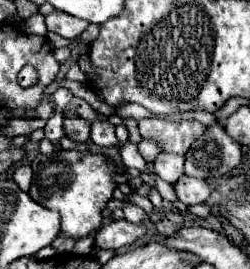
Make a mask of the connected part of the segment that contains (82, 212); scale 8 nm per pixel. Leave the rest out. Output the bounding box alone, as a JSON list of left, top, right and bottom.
[29,151,121,241]

